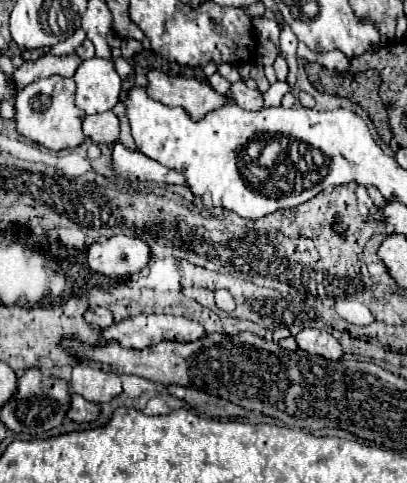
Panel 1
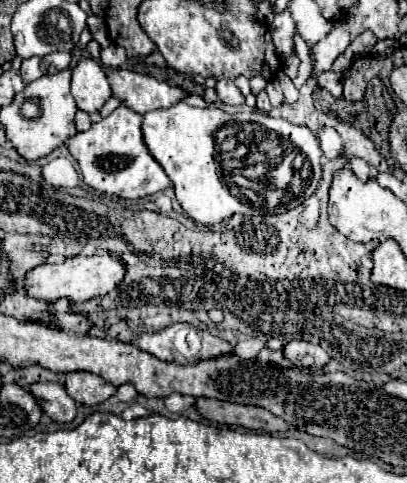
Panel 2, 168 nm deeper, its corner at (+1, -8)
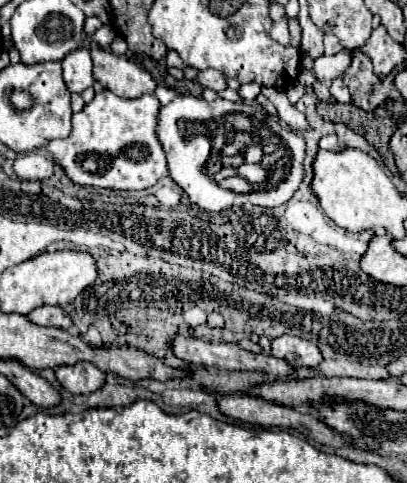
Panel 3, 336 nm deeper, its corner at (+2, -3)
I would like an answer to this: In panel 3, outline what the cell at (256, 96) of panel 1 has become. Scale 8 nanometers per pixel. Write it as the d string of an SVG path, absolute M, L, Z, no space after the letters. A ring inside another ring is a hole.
M216 69L200 71L196 81L198 81L202 87L210 87L210 89L214 89L216 93L220 93L220 91L224 91L224 89L228 87L228 85L226 85L226 77L220 75L220 71L216 71Z

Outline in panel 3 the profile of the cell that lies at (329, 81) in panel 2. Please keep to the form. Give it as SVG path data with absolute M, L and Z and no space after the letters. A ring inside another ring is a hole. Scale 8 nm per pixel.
M334 79L332 85L330 85L330 93L336 101L340 103L350 103L350 93L348 93L348 87L342 83L342 79Z

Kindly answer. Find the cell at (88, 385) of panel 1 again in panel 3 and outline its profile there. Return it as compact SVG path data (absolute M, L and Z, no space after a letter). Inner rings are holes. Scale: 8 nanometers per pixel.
M78 361L76 365L62 365L56 369L60 385L74 395L90 395L106 383L106 375L90 361Z

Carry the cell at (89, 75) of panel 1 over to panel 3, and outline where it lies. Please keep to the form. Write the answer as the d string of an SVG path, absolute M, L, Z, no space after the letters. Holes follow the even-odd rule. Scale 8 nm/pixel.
M76 49L62 59L64 81L72 93L82 93L94 85L92 75L92 57L88 49Z

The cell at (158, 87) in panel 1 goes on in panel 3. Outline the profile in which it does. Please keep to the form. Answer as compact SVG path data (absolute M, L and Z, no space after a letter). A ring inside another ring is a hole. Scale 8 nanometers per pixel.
M92 49L90 53L94 61L94 79L100 81L104 89L124 99L138 99L140 95L154 93L156 81L146 69L108 49Z

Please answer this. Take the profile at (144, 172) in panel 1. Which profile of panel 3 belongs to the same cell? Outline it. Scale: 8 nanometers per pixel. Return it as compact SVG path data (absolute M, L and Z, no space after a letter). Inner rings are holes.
M104 89L102 93L96 93L84 111L72 115L72 133L66 139L50 141L46 149L78 185L108 187L120 191L148 189L160 177L168 175L166 157L156 137L158 109L160 103L156 95L122 99Z

